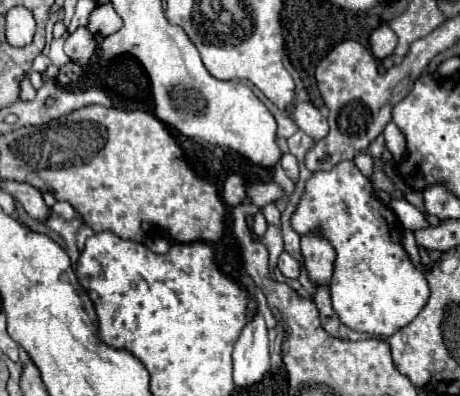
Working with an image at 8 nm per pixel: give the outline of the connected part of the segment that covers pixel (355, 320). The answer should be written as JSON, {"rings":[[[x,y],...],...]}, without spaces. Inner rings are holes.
{"rings":[[[352,160],[338,162],[332,170],[314,172],[304,188],[304,194],[290,218],[290,226],[296,234],[306,236],[310,232],[326,238],[336,250],[334,274],[330,282],[332,306],[338,318],[356,332],[368,332],[376,336],[392,336],[396,330],[404,328],[428,302],[428,282],[426,276],[412,264],[410,256],[402,246],[404,228],[396,214],[374,196],[374,188],[370,180],[356,168]]]}

